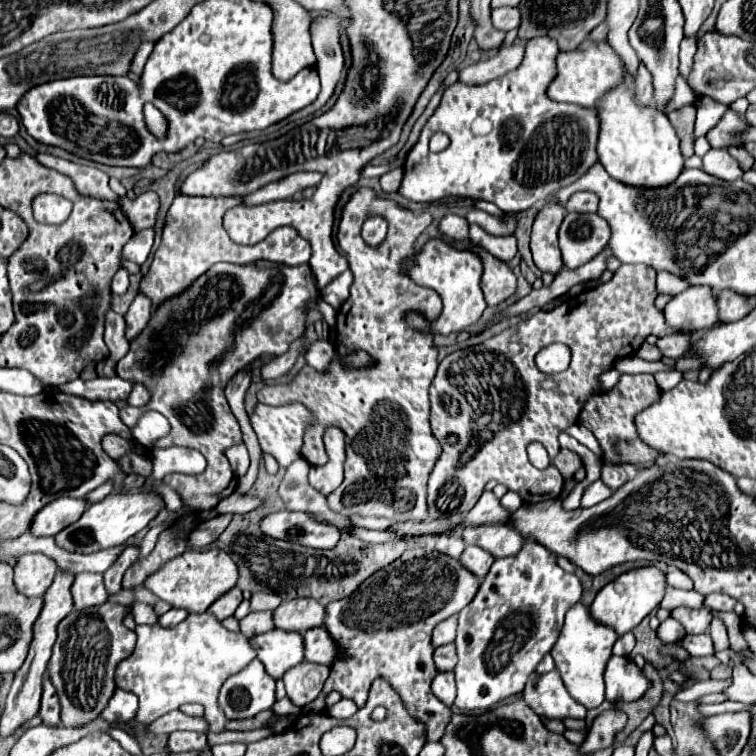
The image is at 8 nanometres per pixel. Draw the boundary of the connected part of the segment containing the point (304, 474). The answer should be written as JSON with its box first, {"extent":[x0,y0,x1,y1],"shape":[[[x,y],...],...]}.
{"extent":[278,458,352,528],"shape":[[[298,458],[296,462],[292,462],[288,466],[286,476],[284,476],[284,480],[278,488],[278,494],[282,496],[286,508],[288,510],[302,510],[302,512],[322,514],[330,524],[334,524],[338,528],[350,526],[352,522],[344,516],[334,514],[328,508],[326,498],[308,484],[308,470],[310,470],[310,464],[302,458]]]}

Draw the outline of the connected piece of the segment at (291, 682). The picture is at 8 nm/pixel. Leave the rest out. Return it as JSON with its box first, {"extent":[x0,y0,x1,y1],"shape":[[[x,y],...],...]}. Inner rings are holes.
{"extent":[284,662,330,708],"shape":[[[300,662],[298,666],[290,668],[284,674],[284,684],[292,704],[304,708],[312,700],[316,700],[318,694],[322,692],[326,674],[330,674],[328,666],[318,666],[310,662]]]}

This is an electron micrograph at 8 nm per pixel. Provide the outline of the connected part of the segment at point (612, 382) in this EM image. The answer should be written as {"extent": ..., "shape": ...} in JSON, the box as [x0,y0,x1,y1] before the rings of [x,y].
{"extent":[598,369,622,391],"shape":[[[614,369],[600,375],[598,381],[600,382],[600,389],[602,391],[608,391],[612,389],[617,383],[622,375],[621,372],[617,372]]]}

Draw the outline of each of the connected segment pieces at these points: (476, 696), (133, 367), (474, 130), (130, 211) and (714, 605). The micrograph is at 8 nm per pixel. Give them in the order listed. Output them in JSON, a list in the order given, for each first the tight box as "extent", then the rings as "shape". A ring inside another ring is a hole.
[{"extent":[454,540,580,710],"shape":[[[526,540],[526,546],[516,556],[498,558],[490,568],[490,574],[484,578],[476,598],[458,614],[458,664],[454,668],[458,696],[454,706],[460,710],[492,710],[506,698],[522,694],[536,666],[552,652],[564,624],[564,614],[580,600],[580,594],[580,580],[558,568],[556,556],[534,540]]]},{"extent":[116,262,318,512],"shape":[[[254,262],[254,266],[234,266],[234,264],[218,264],[212,266],[186,294],[180,294],[178,298],[172,298],[166,302],[166,306],[158,306],[152,312],[152,320],[148,328],[130,344],[130,352],[118,362],[116,374],[130,382],[142,382],[150,388],[152,398],[144,408],[126,408],[120,410],[120,418],[126,426],[134,426],[138,422],[136,416],[142,416],[146,410],[156,410],[162,416],[168,418],[172,430],[166,438],[158,440],[158,448],[168,446],[186,446],[198,450],[208,466],[202,474],[186,476],[186,474],[168,474],[164,482],[174,488],[186,506],[190,506],[196,512],[212,510],[216,504],[234,492],[236,488],[236,476],[230,468],[230,462],[226,458],[226,448],[232,444],[242,442],[242,432],[236,416],[232,414],[224,388],[228,380],[242,370],[248,362],[260,358],[262,354],[274,354],[280,356],[288,350],[288,346],[304,334],[306,330],[306,316],[308,316],[308,302],[316,298],[318,286],[312,280],[312,272],[308,264],[302,266],[282,266],[274,262]]]},{"extent":[400,38,600,212],"shape":[[[532,38],[526,44],[522,64],[492,82],[470,86],[454,82],[442,96],[440,106],[426,122],[420,140],[410,150],[404,164],[404,180],[400,194],[414,202],[435,202],[446,197],[471,198],[494,202],[502,210],[522,212],[544,198],[552,198],[560,188],[576,182],[586,170],[598,162],[596,142],[600,132],[598,108],[582,108],[576,104],[554,102],[546,96],[548,84],[556,78],[556,56],[560,48],[554,38]],[[436,132],[450,136],[450,146],[438,154],[428,150],[428,140]]]},{"extent":[120,192,160,232],"shape":[[[146,192],[146,194],[138,196],[136,200],[128,200],[126,196],[120,198],[120,206],[122,206],[124,214],[128,216],[128,220],[132,222],[132,228],[138,232],[138,230],[154,226],[160,202],[158,202],[156,192]]]},{"extent":[704,594,744,616],"shape":[[[708,594],[704,598],[704,606],[710,608],[710,610],[718,610],[718,612],[728,612],[728,610],[734,610],[736,614],[742,616],[742,610],[744,606],[740,602],[736,602],[734,598],[726,596],[726,594]]]}]

